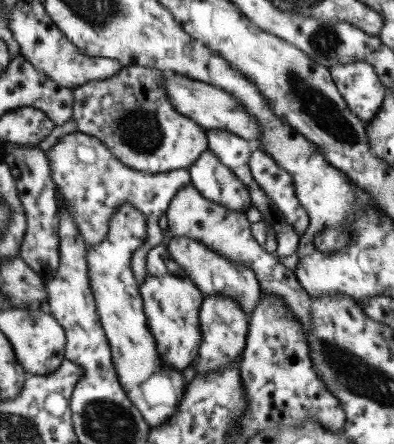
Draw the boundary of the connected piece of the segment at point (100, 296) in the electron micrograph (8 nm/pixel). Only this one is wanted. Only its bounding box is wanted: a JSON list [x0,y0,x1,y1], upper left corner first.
[85,203,185,428]

